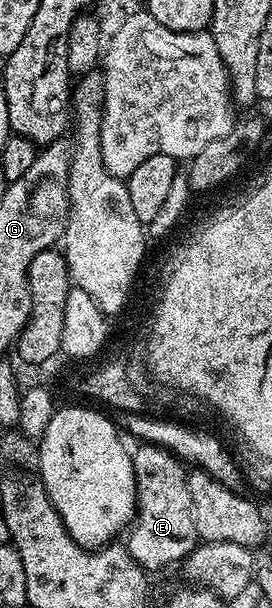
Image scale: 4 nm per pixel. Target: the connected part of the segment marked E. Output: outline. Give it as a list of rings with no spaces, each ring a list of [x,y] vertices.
[[[146,442],[139,447],[142,448],[134,447],[131,452],[138,489],[135,519],[127,532],[129,554],[146,570],[165,568],[168,564],[180,565],[199,543],[189,472],[168,449]]]

